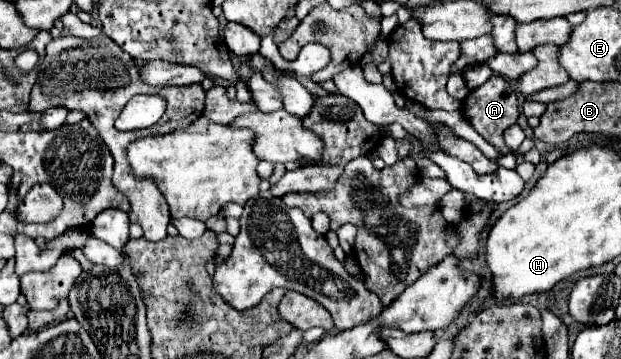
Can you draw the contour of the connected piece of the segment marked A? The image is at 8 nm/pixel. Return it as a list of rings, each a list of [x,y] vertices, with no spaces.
[[[492,75],[482,87],[474,89],[464,101],[462,101],[462,109],[464,109],[464,117],[468,119],[468,123],[496,149],[500,149],[502,153],[508,153],[502,133],[518,123],[518,99],[516,99],[516,91],[514,87],[502,79],[500,75]]]

